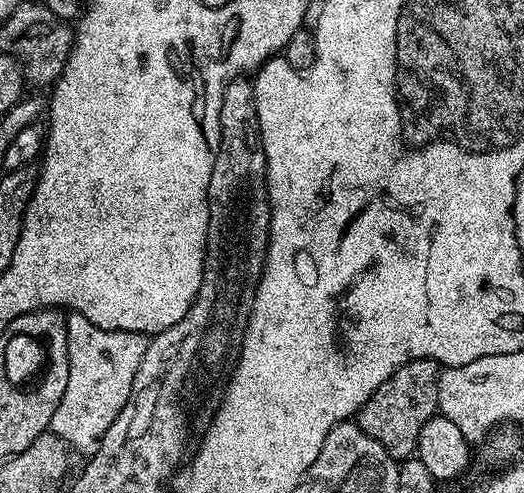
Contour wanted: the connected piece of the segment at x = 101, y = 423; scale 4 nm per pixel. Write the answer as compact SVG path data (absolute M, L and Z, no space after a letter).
M70 313L65 327L67 328L67 356L69 371L67 372L67 392L63 392L63 400L59 400L59 408L55 408L55 416L51 416L49 430L62 438L66 446L77 450L82 456L88 456L97 450L103 440L103 432L115 424L115 416L123 412L127 400L131 396L131 384L135 380L135 372L139 372L139 360L143 360L143 352L147 352L149 338L144 334L123 332L122 330L104 330L82 314Z

